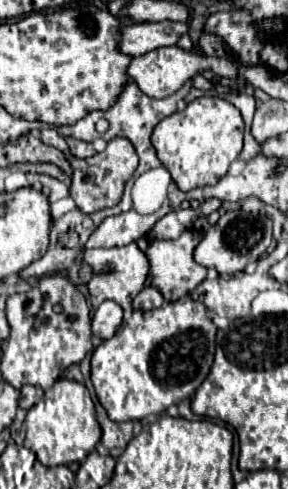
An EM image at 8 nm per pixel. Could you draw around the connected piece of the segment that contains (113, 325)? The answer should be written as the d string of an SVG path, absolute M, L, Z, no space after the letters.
M106 300L94 312L92 334L102 338L102 340L108 340L108 338L112 338L116 334L120 324L122 324L122 308L116 302Z

